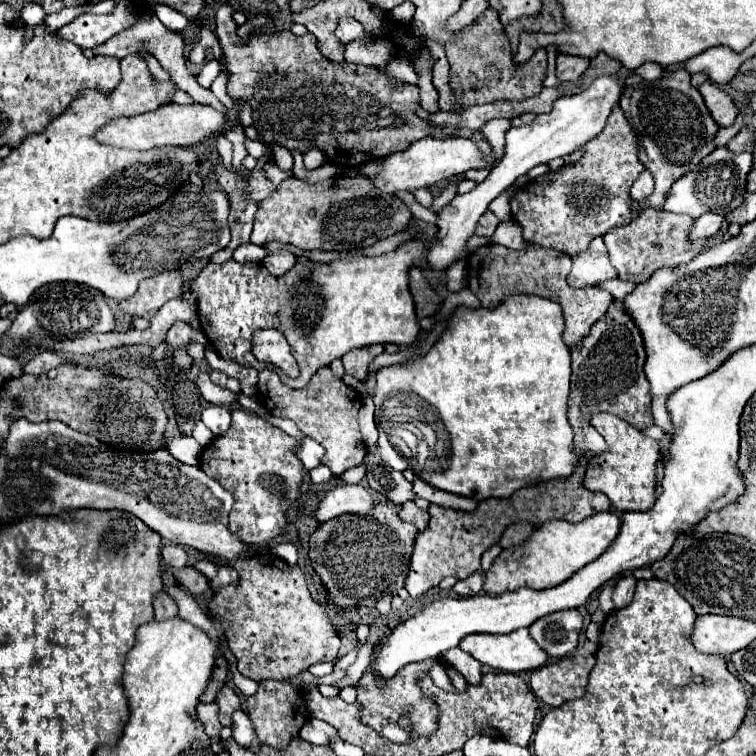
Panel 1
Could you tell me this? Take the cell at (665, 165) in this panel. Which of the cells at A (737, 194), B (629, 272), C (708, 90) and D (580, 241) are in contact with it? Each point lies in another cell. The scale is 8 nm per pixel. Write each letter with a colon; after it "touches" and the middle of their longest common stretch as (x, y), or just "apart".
A: touches (684, 175)
B: touches (654, 208)
C: touches (708, 109)
D: touches (634, 134)

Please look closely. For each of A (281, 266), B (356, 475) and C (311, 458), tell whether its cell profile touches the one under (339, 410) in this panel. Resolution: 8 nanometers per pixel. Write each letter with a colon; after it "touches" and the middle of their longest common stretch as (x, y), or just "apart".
A: apart
B: touches (351, 468)
C: touches (320, 444)

